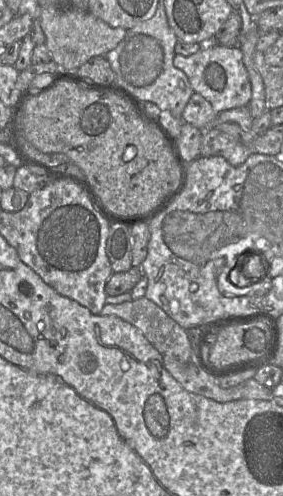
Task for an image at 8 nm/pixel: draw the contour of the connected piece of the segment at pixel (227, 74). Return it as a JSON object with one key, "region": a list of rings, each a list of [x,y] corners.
{"region":[[[217,43],[203,45],[200,51],[190,56],[175,55],[173,64],[183,71],[195,93],[210,102],[216,114],[230,109],[249,106],[252,87],[243,63],[243,54],[238,46],[222,46]]]}

